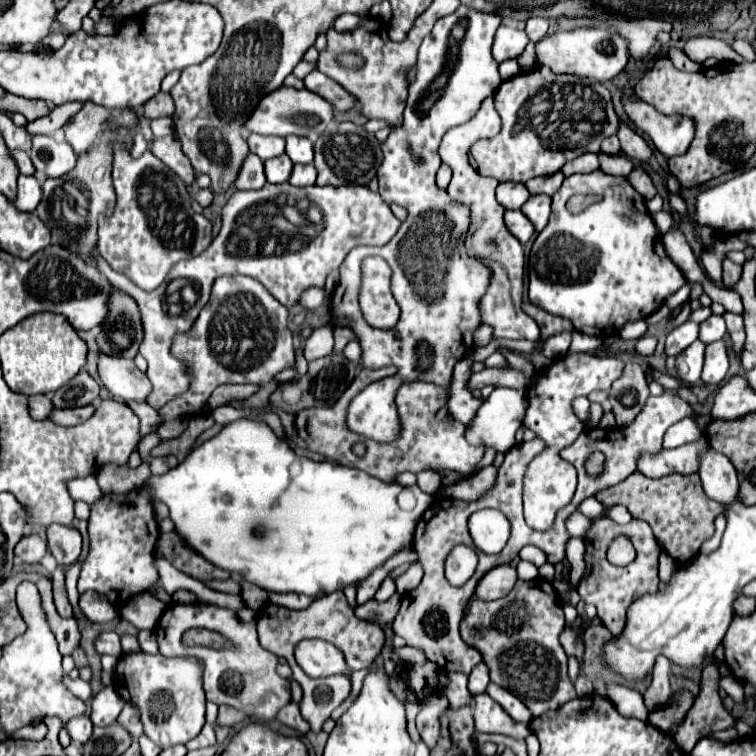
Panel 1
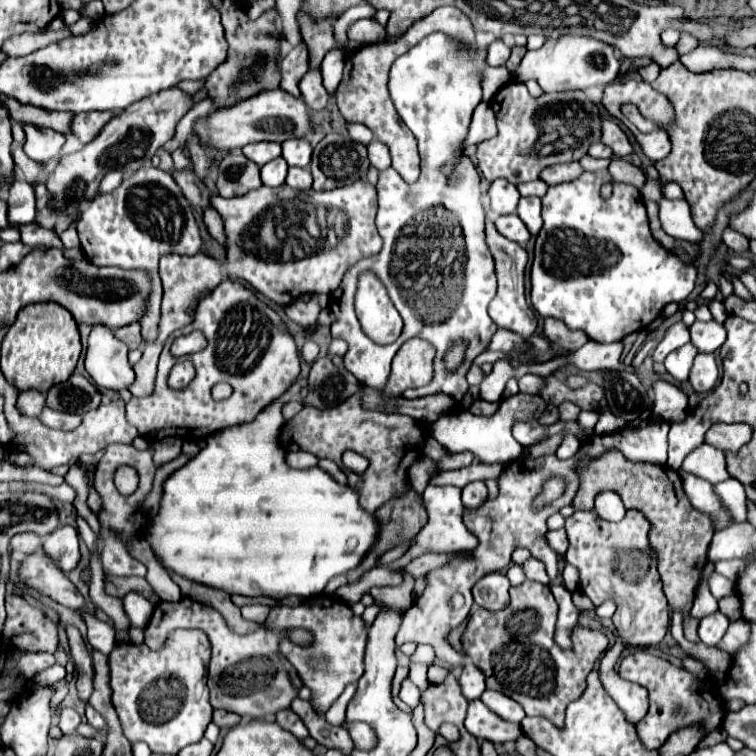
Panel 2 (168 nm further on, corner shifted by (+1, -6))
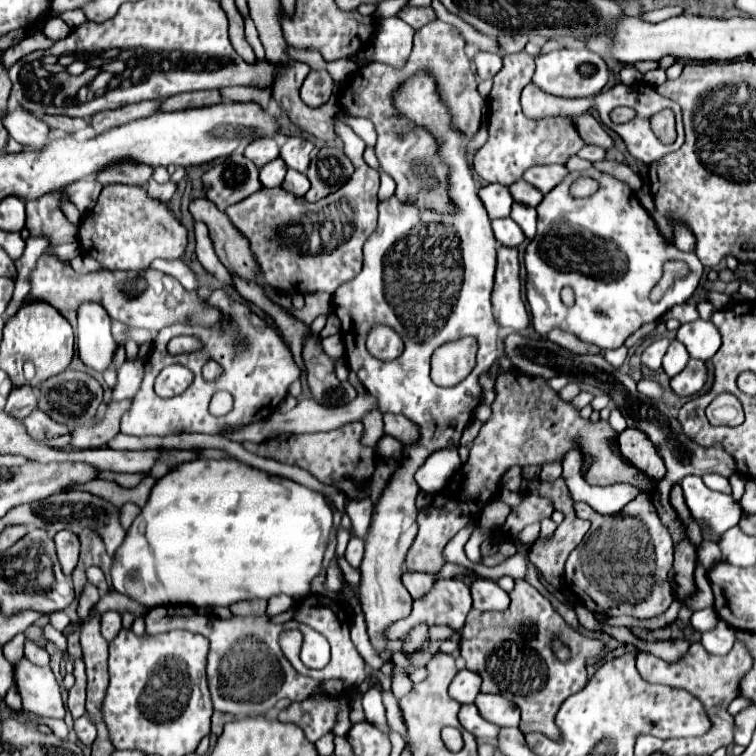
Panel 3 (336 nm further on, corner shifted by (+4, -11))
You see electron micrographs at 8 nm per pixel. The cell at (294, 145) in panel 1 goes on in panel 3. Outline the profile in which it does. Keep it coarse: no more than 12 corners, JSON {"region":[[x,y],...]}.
{"region":[[287,137],[281,159],[295,171],[307,171],[313,143]]}

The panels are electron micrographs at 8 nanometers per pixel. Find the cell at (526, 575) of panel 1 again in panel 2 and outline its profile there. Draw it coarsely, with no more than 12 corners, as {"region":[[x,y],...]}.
{"region":[[518,564],[508,568],[508,580],[512,586],[520,586],[526,580],[524,568]]}

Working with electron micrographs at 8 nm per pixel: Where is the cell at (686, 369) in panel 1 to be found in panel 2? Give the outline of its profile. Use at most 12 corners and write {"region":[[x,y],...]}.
{"region":[[692,344],[668,354],[666,370],[686,382],[696,350]]}

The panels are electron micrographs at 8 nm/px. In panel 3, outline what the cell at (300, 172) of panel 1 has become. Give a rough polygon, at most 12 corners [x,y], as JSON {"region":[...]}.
{"region":[[289,169],[281,187],[303,197],[309,191],[309,179]]}

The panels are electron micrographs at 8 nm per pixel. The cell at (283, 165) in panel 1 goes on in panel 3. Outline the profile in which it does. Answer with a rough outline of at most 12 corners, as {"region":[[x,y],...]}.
{"region":[[279,157],[261,167],[263,187],[279,187],[287,165]]}

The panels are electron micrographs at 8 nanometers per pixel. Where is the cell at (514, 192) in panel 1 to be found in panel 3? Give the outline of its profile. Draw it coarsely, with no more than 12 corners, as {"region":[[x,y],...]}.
{"region":[[505,185],[479,189],[489,219],[509,217],[513,197]]}

